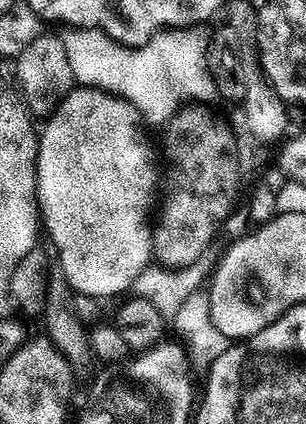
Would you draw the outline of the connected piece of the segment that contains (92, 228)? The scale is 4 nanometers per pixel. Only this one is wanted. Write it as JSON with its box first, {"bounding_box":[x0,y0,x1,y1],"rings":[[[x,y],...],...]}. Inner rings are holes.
{"bounding_box":[36,87,162,298],"rings":[[[92,87],[74,88],[56,107],[55,114],[51,115],[45,122],[48,123],[45,124],[44,131],[39,131],[36,147],[36,199],[40,207],[43,229],[50,240],[54,242],[55,247],[58,248],[58,258],[61,261],[63,271],[66,272],[68,285],[77,295],[89,294],[92,298],[112,298],[115,294],[120,293],[123,295],[133,289],[139,274],[150,266],[154,258],[152,247],[154,226],[150,218],[148,222],[148,209],[151,208],[152,201],[155,198],[157,201],[158,187],[162,182],[161,167],[160,170],[156,167],[157,147],[156,150],[152,147],[152,142],[148,139],[147,132],[144,131],[146,129],[144,119],[128,101]]]}

